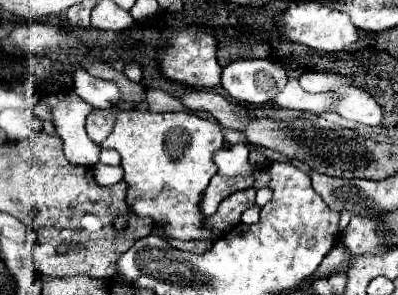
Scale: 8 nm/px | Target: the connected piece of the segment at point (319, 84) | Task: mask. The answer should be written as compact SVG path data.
M305 72L301 78L301 88L305 92L329 92L337 90L339 86L353 86L353 82L349 78L323 72Z

